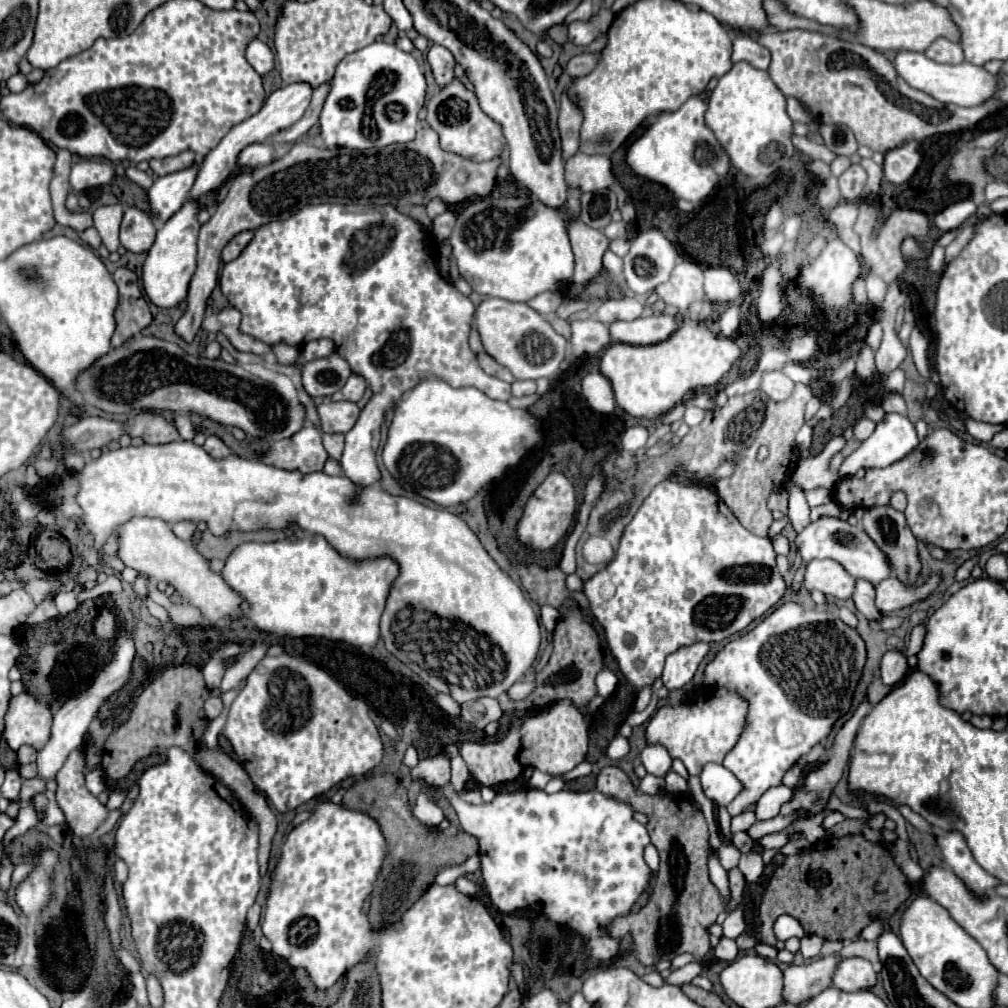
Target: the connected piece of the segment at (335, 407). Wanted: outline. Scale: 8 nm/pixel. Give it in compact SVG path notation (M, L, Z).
M322 401L316 405L324 433L348 433L358 419L358 405L350 401Z

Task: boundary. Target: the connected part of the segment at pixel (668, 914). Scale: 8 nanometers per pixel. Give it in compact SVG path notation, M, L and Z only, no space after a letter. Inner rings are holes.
M606 767L596 779L600 793L628 803L634 811L648 817L646 829L652 845L660 853L660 867L652 885L652 897L646 907L636 915L630 915L630 933L638 945L638 957L642 965L654 965L660 959L674 959L680 953L692 953L698 959L710 951L708 927L716 921L724 909L724 899L708 879L708 825L702 811L684 793L660 791L656 795L640 793L632 787L626 773L618 767Z

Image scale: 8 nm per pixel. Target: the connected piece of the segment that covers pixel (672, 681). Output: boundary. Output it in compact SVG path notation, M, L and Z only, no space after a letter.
M696 641L688 647L680 647L674 653L670 653L666 657L666 665L662 671L662 681L666 689L680 689L684 687L684 683L688 683L700 661L706 657L706 653L710 651L710 645L704 641Z

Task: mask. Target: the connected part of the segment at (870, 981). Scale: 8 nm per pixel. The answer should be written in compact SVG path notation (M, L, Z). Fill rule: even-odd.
M848 957L838 965L838 971L834 973L834 987L842 991L860 991L870 989L878 983L878 975L870 961Z

